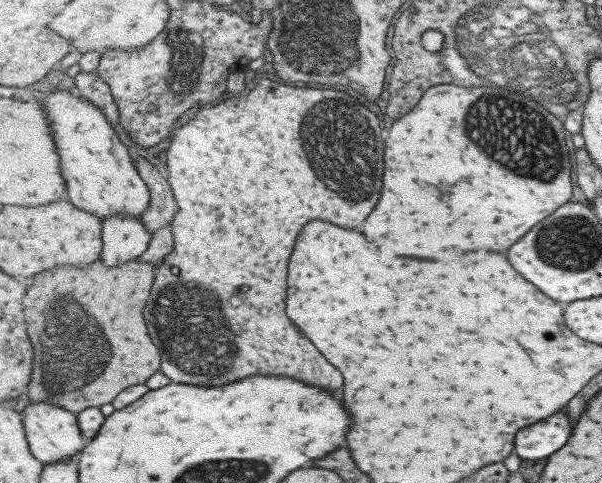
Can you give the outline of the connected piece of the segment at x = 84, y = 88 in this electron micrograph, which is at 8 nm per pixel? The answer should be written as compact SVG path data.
M80 71L74 77L76 92L82 95L84 99L96 103L96 107L100 107L104 111L104 115L108 117L113 125L118 125L121 121L121 112L119 105L113 97L112 89L98 72L84 73Z

